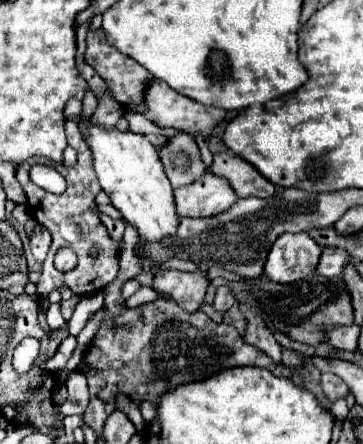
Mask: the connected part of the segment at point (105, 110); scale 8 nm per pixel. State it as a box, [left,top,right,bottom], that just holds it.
[91,93,123,127]

